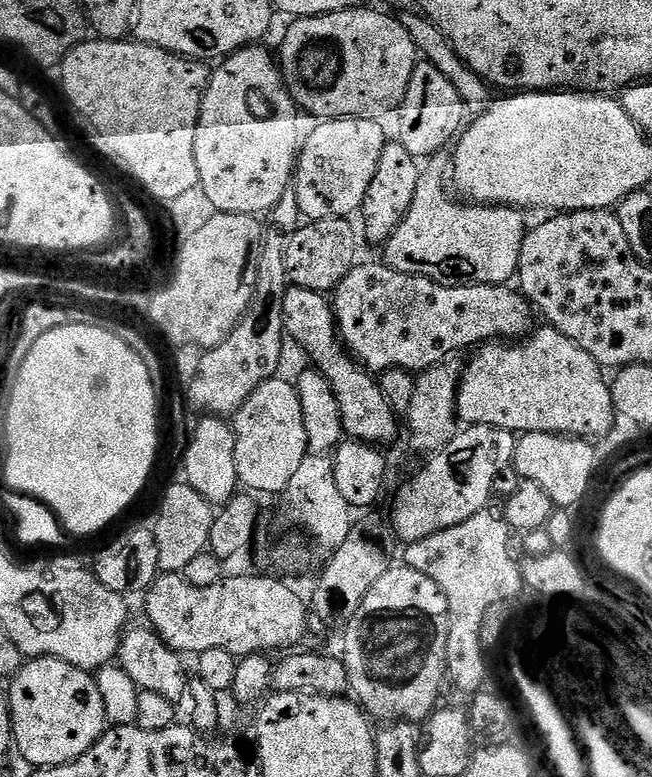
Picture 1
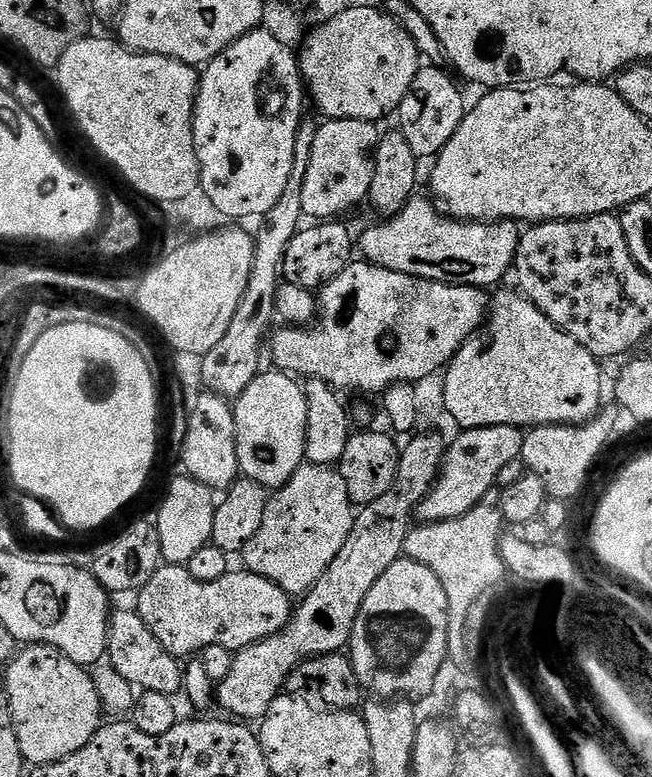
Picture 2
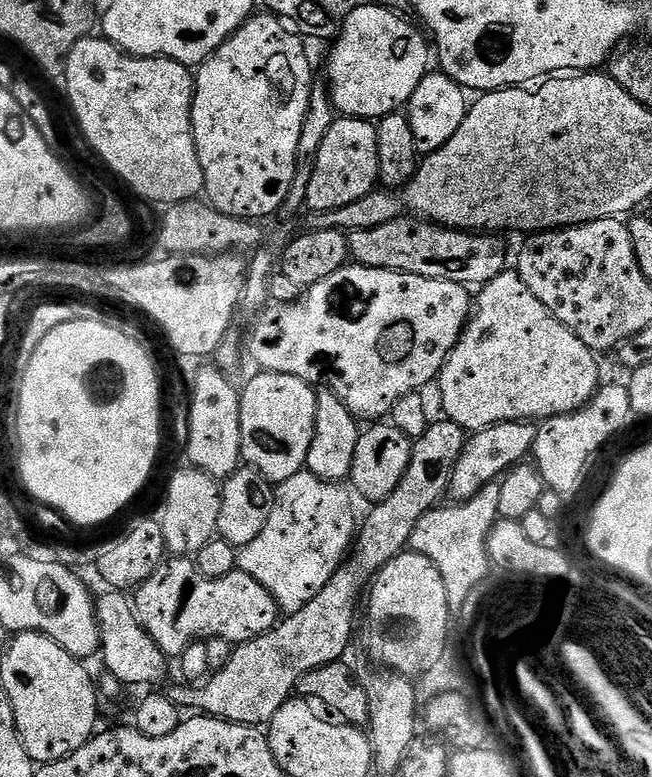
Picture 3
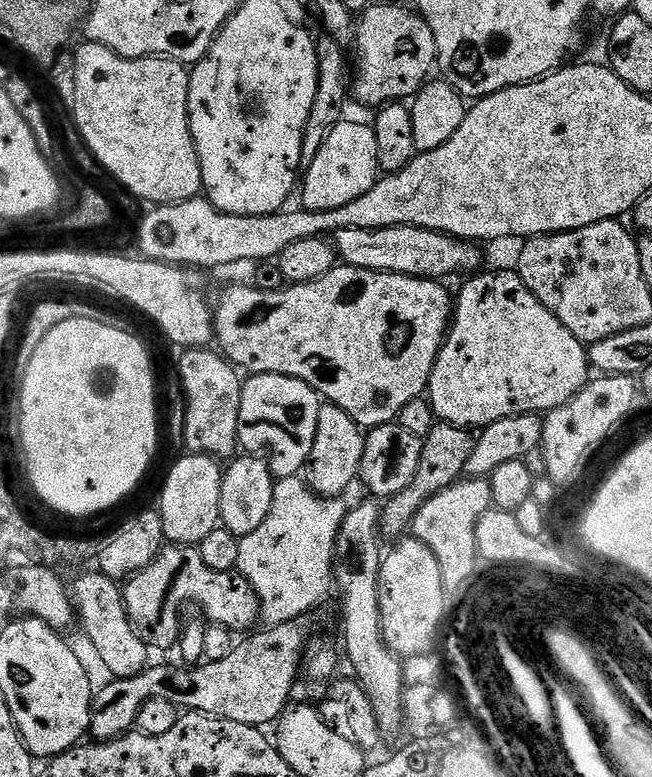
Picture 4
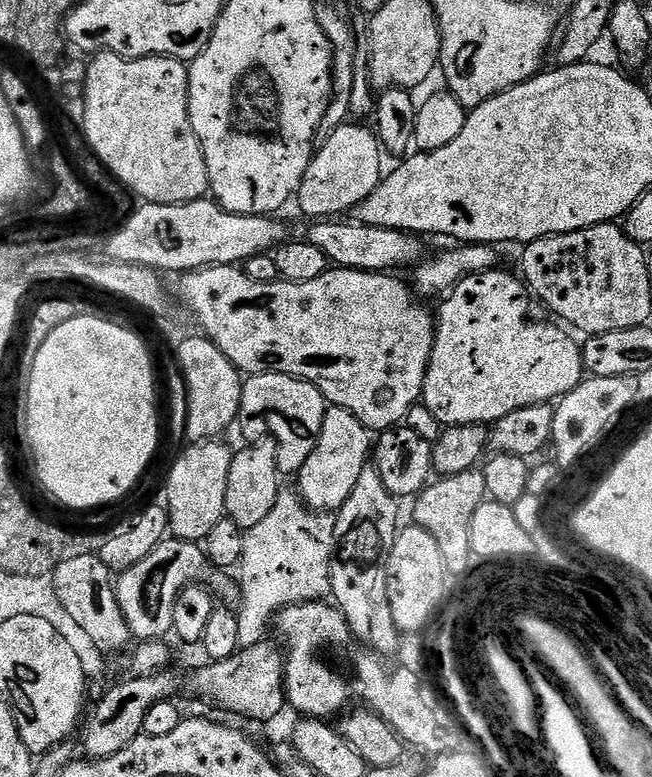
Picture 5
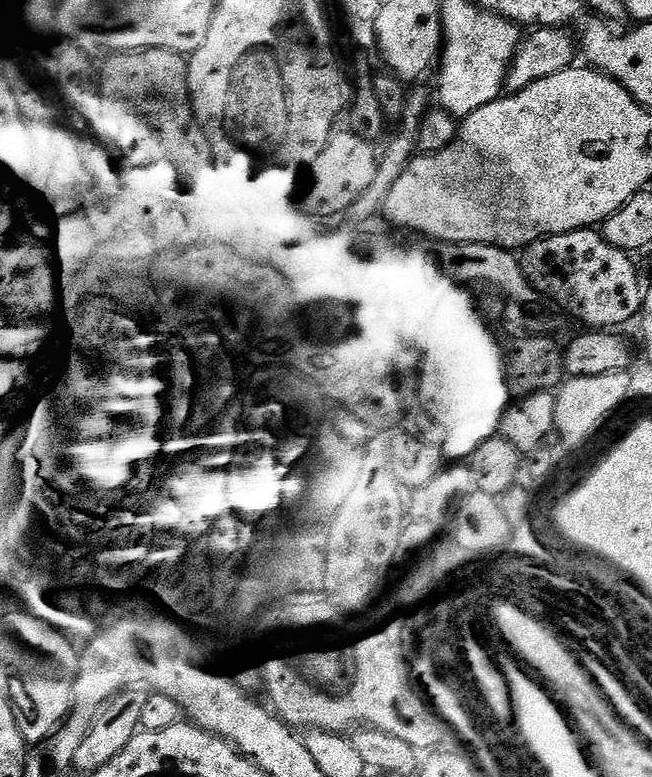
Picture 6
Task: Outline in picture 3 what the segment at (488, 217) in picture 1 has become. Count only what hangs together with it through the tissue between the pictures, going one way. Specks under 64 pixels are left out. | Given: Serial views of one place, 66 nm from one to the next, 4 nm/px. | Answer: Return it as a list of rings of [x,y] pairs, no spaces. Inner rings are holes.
[[[397,218],[386,222],[377,228],[364,228],[360,232],[353,232],[348,236],[348,250],[351,259],[358,264],[365,264],[371,268],[385,268],[398,270],[406,274],[418,274],[422,278],[438,278],[446,282],[458,282],[465,286],[483,286],[490,282],[497,274],[505,271],[504,252],[495,235],[477,234],[467,230],[446,228],[439,224],[425,222],[420,218]]]

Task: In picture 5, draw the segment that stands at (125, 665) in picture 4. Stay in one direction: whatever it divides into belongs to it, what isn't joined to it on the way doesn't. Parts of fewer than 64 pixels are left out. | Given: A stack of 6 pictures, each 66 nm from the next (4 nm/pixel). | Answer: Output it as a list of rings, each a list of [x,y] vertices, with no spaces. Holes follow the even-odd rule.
[[[74,555],[58,565],[50,584],[62,585],[62,602],[67,613],[71,615],[94,638],[94,642],[104,654],[120,652],[134,637],[122,610],[118,606],[115,587],[104,581],[106,569],[99,555]]]

